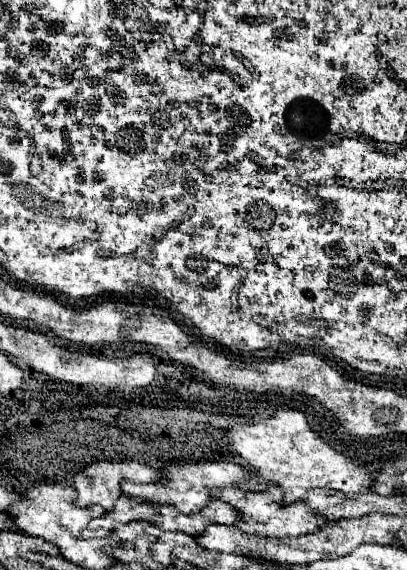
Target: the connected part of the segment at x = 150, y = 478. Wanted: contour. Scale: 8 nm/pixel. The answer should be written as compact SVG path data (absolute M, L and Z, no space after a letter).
M95 461L87 463L89 469L83 469L73 477L73 489L77 491L77 505L101 505L111 509L115 499L121 495L119 481L129 479L137 483L153 483L159 477L159 471L139 463L139 461Z

